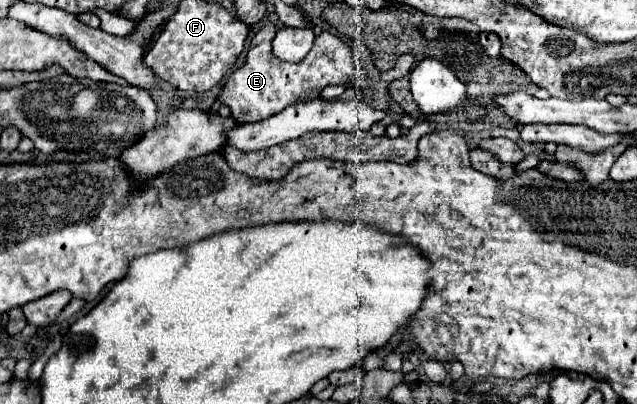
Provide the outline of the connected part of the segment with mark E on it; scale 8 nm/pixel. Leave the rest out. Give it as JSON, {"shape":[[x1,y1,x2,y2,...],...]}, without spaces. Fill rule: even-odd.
{"shape":[[272,24,262,26,262,30,252,38,252,44,246,54,246,62,236,72,232,72,232,76,226,80,226,84,222,86,222,92,218,96,218,100,232,110,232,116,238,118,240,124,258,122,268,116,274,116,294,102,316,100,316,98,320,98,322,88,326,88,330,84,346,86,346,84,354,82,354,84,362,86,364,90,368,90,372,86,368,76,364,74,364,70,360,70,356,64,358,60,356,60,354,48,348,42,342,42,332,32,324,30,316,38,306,60,302,60,300,64,282,62,272,54,272,39,276,33,276,27]]}

